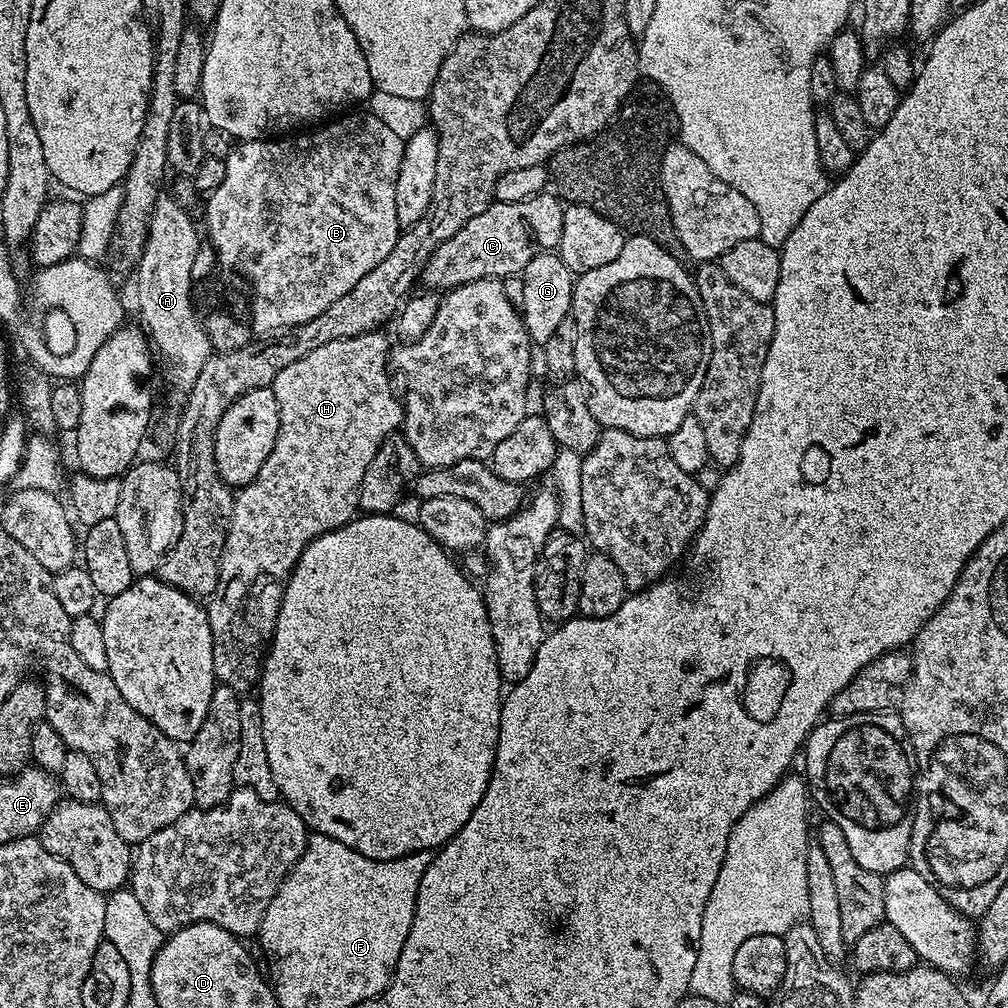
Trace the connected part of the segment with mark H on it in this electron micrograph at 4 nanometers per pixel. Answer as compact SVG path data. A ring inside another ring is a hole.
M377 330L354 338L342 338L338 342L326 342L326 346L318 346L318 350L310 350L310 354L306 354L306 358L298 358L298 362L290 362L290 366L286 366L286 370L282 370L282 374L278 374L278 378L274 378L271 390L274 398L278 398L278 406L280 407L278 438L274 442L274 450L270 450L270 458L266 458L262 470L258 470L258 478L254 478L254 482L250 482L235 493L236 505L226 538L226 546L222 550L218 586L212 591L206 604L210 618L210 634L214 638L214 674L221 684L231 684L237 690L244 690L244 687L255 689L259 685L262 661L276 629L278 610L282 606L282 598L284 597L284 587L288 585L288 579L292 577L292 571L302 554L302 550L306 550L306 546L315 536L321 536L335 528L341 528L343 524L348 524L356 519L360 508L360 487L362 486L362 478L366 474L366 466L370 466L374 454L378 454L378 446L382 446L385 438L393 435L404 423L404 405L397 389L396 392L392 389L392 380L388 377L388 372L390 373L390 343L388 344L384 334L383 331Z

